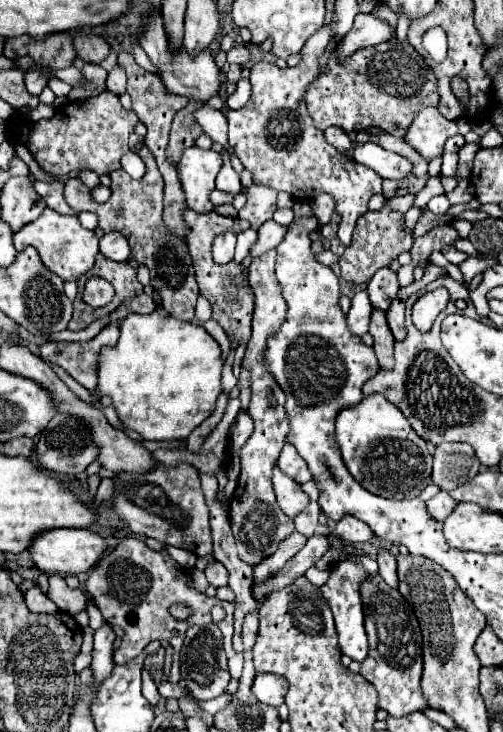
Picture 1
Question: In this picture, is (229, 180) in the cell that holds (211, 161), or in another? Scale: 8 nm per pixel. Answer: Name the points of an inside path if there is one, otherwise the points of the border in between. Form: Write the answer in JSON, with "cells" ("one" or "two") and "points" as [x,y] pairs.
{"cells":"two","points":[[215,188],[216,178],[218,177],[218,174],[221,172],[221,169],[223,168],[223,160],[221,153]]}

